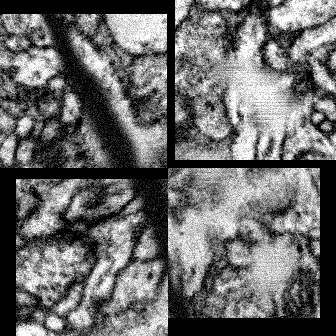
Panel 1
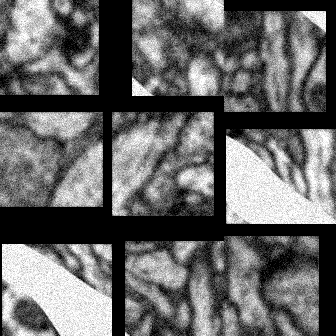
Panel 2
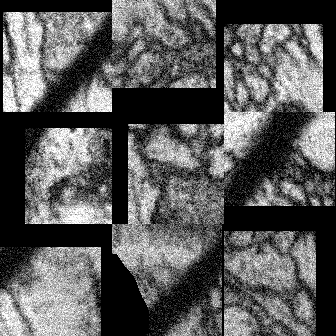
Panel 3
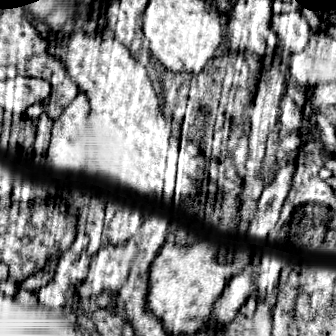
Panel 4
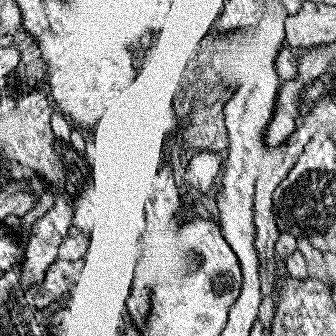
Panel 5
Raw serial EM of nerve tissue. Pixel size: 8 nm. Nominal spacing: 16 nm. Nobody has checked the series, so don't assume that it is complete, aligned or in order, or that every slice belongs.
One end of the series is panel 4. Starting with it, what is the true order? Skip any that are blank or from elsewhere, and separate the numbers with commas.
4, 1, 2, 5, 3

